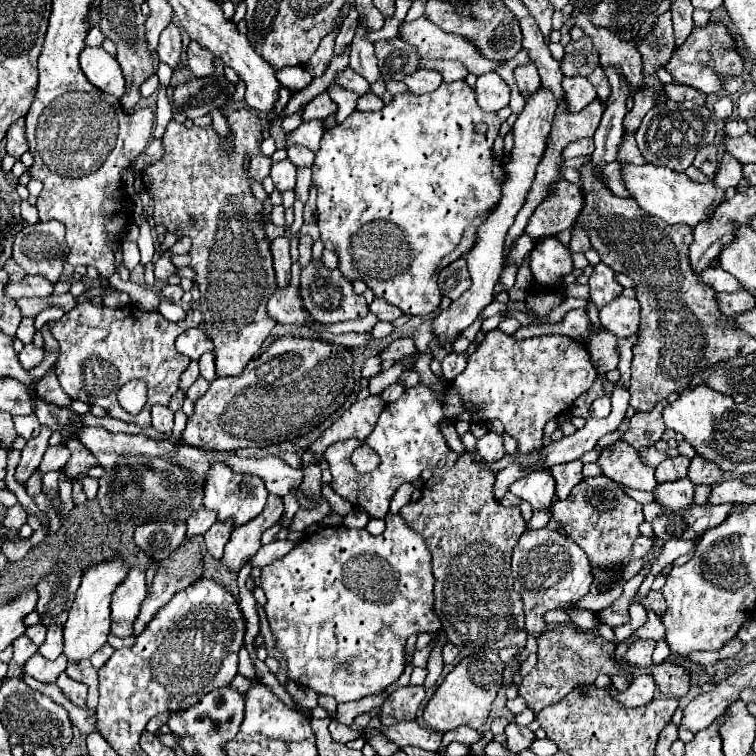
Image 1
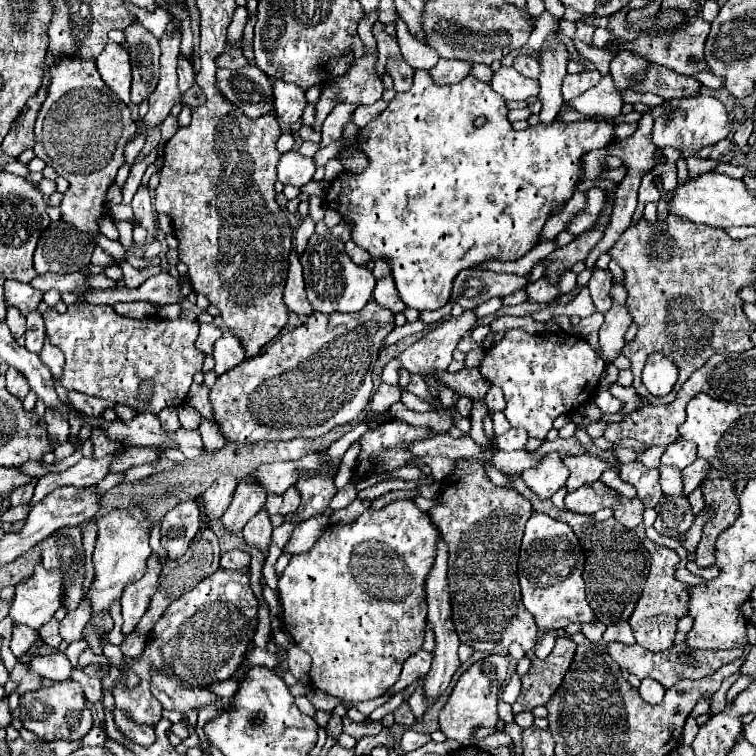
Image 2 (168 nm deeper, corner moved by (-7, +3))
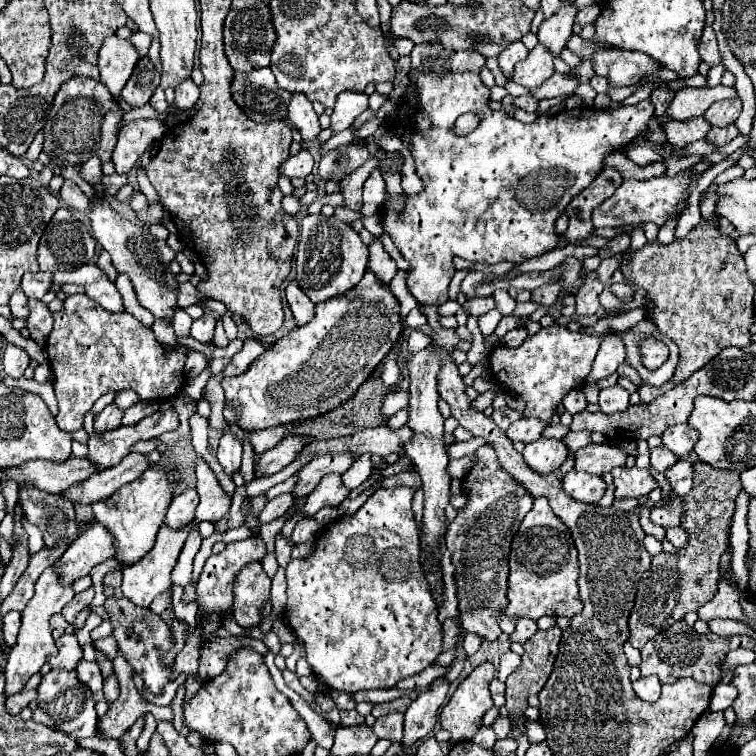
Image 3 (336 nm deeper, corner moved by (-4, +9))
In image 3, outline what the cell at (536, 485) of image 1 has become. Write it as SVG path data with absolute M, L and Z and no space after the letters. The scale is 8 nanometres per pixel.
M539 438L525 446L523 458L537 474L551 474L567 460L567 446L555 438Z

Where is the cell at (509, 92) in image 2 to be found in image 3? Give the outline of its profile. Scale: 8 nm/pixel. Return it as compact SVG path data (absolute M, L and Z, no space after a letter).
M537 44L529 52L527 60L523 60L515 66L515 72L511 76L507 76L507 80L531 90L531 88L537 88L539 84L543 84L547 78L551 78L553 72L555 70L553 70L551 52L547 48L543 48L541 44Z

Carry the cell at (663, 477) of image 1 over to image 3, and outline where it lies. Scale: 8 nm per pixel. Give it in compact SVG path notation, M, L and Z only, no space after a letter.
M677 424L667 428L667 432L663 432L661 442L665 448L669 448L673 454L677 454L679 458L685 458L689 452L693 452L695 440L699 440L697 432L689 426L689 424Z

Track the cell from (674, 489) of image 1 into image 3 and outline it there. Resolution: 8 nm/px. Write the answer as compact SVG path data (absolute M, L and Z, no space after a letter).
M657 446L649 452L651 452L651 468L661 472L661 474L667 472L667 468L671 468L671 464L677 462L677 456L673 452L669 452L667 448L663 448L663 446Z

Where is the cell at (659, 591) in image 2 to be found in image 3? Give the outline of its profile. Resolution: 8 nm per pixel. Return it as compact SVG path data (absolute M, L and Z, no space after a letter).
M693 462L693 488L683 496L684 517L680 526L689 533L685 548L677 554L661 552L653 556L651 568L639 580L635 606L629 616L629 642L643 648L661 630L679 622L689 610L697 610L717 592L719 560L729 544L729 524L735 514L735 498L741 492L739 472L719 472L703 462Z

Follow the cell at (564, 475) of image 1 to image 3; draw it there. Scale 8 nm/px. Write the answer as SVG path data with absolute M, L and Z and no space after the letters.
M589 444L575 452L575 470L583 470L589 474L605 474L611 472L615 466L625 466L627 454L609 444Z

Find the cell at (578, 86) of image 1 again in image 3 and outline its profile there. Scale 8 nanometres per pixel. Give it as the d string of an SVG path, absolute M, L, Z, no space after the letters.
M555 72L549 80L545 80L545 84L541 84L531 94L537 100L543 100L543 98L559 98L559 96L563 98L563 96L575 94L575 88L577 86L579 86L579 78L577 76L565 76L565 74Z

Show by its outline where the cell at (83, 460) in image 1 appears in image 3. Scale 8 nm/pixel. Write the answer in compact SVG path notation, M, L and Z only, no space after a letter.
M109 404L105 406L97 416L95 416L95 432L97 434L105 434L105 432L111 432L115 428L121 426L121 410L115 406L115 404Z

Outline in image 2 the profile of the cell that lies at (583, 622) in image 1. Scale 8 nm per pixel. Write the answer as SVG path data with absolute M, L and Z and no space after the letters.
M534 512L526 522L520 560L518 560L518 578L524 608L534 616L540 630L560 630L576 622L594 622L596 616L586 602L584 594L584 554L578 546L578 538L564 522L550 518L548 514Z

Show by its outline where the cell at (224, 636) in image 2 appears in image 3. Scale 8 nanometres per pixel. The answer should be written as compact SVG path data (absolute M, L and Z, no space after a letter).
M251 536L247 540L227 544L227 548L221 554L213 554L205 562L203 572L201 572L199 580L195 582L195 602L199 606L199 618L201 618L199 630L201 630L203 640L215 638L217 630L223 626L225 616L231 616L233 584L235 584L237 572L241 572L249 562L255 562L257 558L263 558L265 554L267 554L267 550L265 550L265 542L261 540L261 536Z

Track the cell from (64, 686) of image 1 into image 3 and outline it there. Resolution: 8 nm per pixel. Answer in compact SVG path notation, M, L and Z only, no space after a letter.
M81 660L75 670L77 670L77 678L79 678L85 686L89 686L89 690L91 690L93 694L103 688L103 676L101 676L101 670L99 670L97 662L85 662L85 660Z

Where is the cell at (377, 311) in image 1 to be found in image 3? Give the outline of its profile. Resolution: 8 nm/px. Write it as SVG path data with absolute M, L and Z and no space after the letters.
M375 238L375 240L369 244L369 270L375 272L375 276L377 276L385 286L389 286L391 280L395 278L395 274L397 274L397 264L395 264L395 260L383 250L379 238Z

